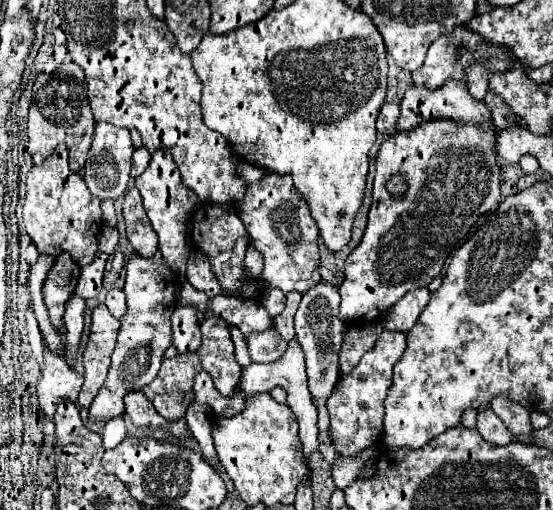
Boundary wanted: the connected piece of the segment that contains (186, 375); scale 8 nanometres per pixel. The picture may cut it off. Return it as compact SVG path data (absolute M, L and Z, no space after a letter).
M195 352L163 360L155 380L141 390L163 418L177 420L193 402L193 378L199 370L201 362Z

